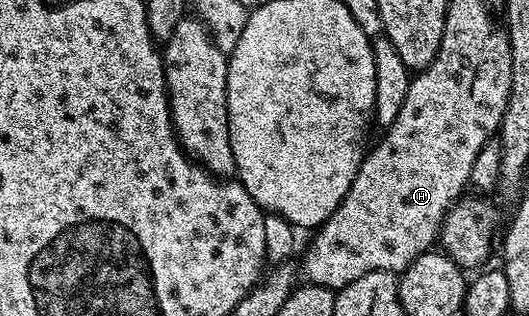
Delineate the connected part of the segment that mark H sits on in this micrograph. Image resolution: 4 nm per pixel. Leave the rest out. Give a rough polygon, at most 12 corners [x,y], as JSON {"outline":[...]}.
{"outline":[[415,73],[317,227],[305,281],[337,292],[439,241],[506,86]]}

